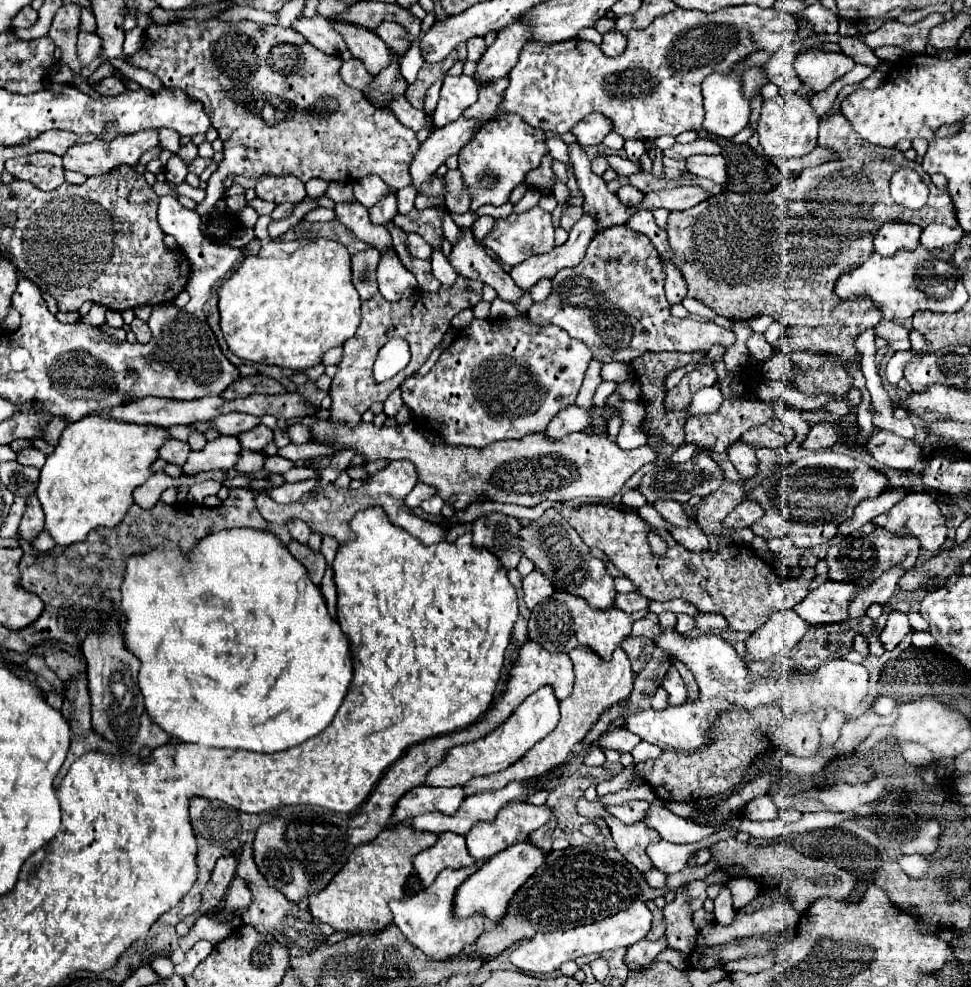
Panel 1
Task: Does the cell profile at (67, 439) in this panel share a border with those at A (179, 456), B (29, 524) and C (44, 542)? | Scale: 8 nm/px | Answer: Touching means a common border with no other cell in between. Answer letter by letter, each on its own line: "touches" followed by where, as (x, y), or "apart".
A: touches (162, 445)
B: touches (42, 509)
C: touches (50, 535)

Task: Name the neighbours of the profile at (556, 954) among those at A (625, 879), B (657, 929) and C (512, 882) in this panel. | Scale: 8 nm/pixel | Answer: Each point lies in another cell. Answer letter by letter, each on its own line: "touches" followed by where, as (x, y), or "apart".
A: touches (549, 931)
B: touches (650, 921)
C: apart

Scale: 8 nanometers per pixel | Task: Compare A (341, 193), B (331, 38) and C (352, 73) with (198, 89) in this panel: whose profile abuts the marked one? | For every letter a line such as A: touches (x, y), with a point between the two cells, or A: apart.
A: touches (341, 181)
B: touches (313, 44)
C: touches (347, 83)

